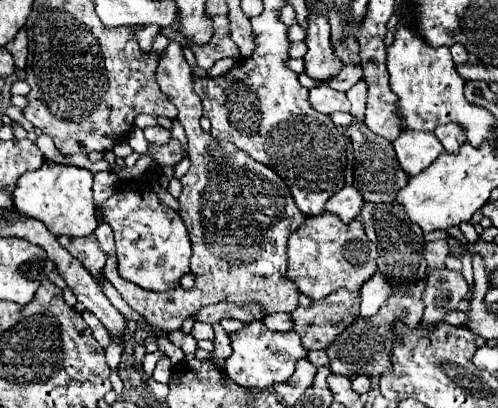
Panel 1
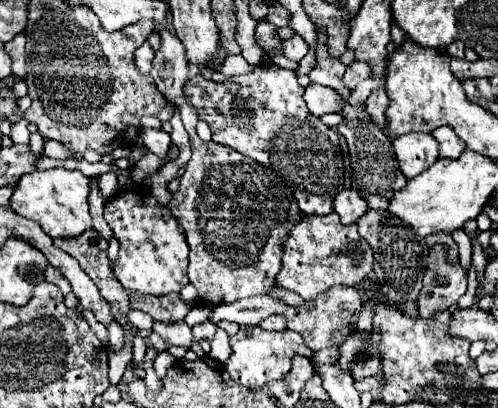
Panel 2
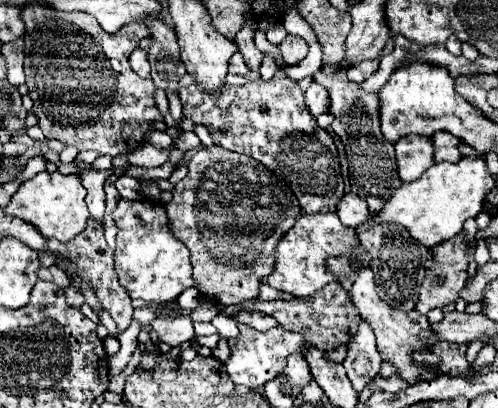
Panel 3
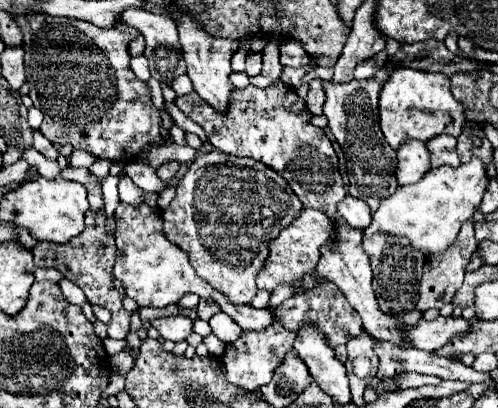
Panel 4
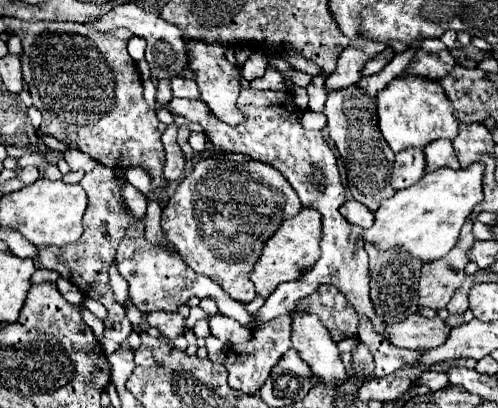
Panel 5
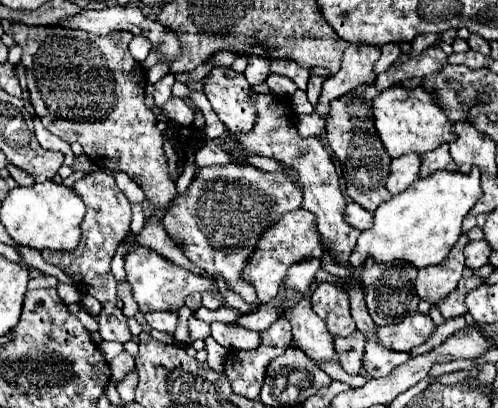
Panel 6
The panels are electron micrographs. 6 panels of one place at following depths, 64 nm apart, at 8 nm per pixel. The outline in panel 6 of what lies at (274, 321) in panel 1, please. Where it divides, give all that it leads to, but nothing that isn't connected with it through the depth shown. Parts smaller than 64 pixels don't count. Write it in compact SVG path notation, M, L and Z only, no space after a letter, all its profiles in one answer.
M136 248L130 254L126 254L124 256L124 270L126 270L128 282L132 284L134 300L138 302L142 314L146 314L146 312L158 312L158 310L176 312L180 306L184 306L186 296L190 296L192 292L204 294L204 292L212 290L212 292L218 294L214 278L194 276L192 272L176 266L174 262L162 258L160 254L156 254L150 248Z

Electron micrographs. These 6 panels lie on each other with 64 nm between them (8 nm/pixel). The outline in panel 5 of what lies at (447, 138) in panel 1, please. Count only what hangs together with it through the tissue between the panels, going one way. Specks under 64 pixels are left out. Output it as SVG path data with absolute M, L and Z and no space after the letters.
M436 140L436 144L428 144L428 148L424 148L424 154L426 154L426 172L434 172L442 166L452 170L460 168L456 154L452 152L450 140Z

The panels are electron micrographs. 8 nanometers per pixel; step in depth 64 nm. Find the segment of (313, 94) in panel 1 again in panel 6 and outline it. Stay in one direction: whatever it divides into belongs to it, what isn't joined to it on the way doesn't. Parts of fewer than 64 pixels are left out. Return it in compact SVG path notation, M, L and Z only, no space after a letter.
M310 74L308 86L306 86L306 94L308 94L308 100L310 100L314 106L316 106L316 100L320 98L322 82L324 82L324 78L322 78L322 76L318 76L318 74Z

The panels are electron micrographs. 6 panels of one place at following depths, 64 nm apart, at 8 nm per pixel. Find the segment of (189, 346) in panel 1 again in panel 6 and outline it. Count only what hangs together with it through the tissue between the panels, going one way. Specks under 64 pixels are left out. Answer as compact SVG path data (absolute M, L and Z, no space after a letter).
M152 312L152 314L144 314L144 318L150 328L160 332L170 332L170 334L174 334L176 322L178 322L176 312Z

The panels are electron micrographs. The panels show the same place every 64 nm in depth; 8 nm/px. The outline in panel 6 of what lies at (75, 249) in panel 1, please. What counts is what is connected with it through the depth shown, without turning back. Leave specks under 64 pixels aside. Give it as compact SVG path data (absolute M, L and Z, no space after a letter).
M104 172L86 174L84 178L80 178L72 186L72 190L86 204L86 216L82 220L80 244L74 252L42 252L42 258L48 264L58 266L68 278L72 278L74 286L78 288L80 294L84 294L84 296L90 294L96 300L100 300L102 312L98 316L98 324L100 324L98 332L100 332L102 340L114 340L114 342L124 344L124 342L132 340L132 334L126 326L126 316L122 314L120 308L116 308L116 280L114 280L114 274L110 270L110 262L112 262L112 256L114 256L120 240L124 236L128 236L130 216L132 216L130 202L118 190L114 178L104 174Z

